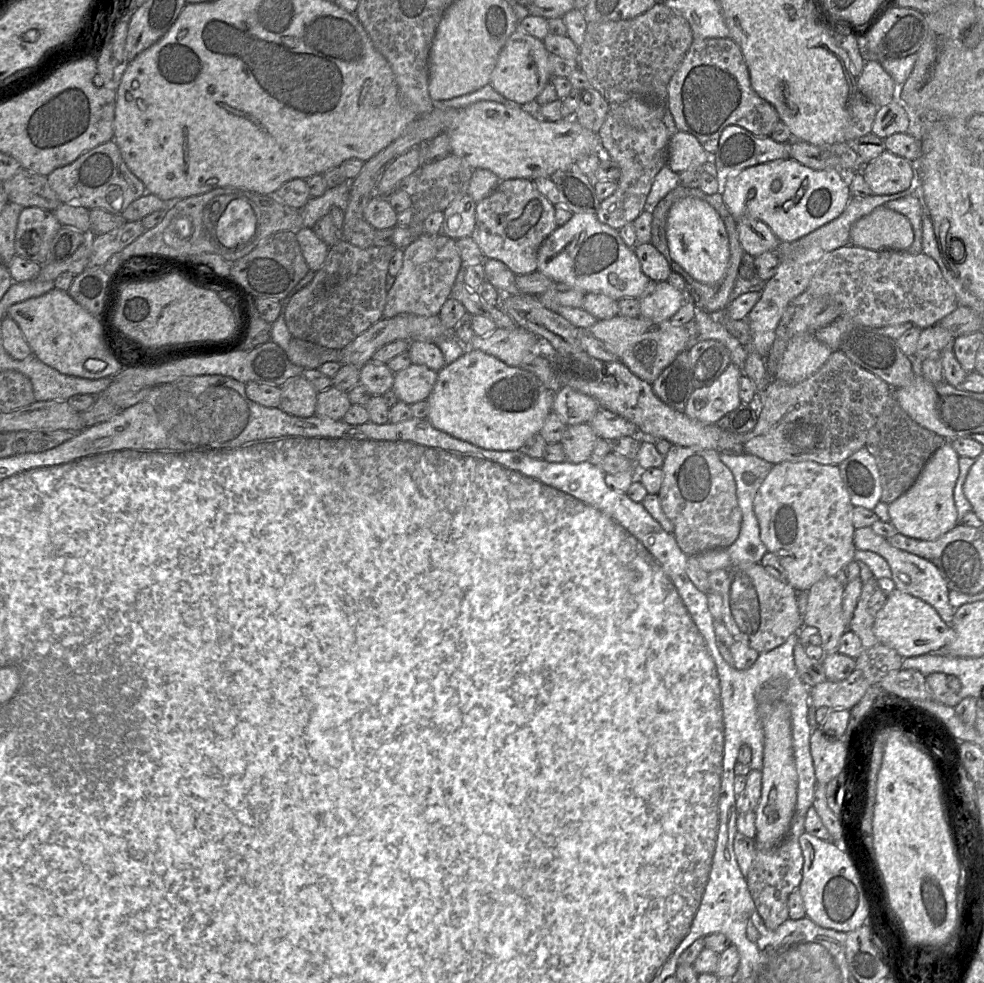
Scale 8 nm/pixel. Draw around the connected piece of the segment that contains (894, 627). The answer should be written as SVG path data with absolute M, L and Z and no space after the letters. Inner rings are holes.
M897 588L887 595L884 606L877 612L873 624L873 632L880 642L894 649L903 658L936 652L955 638L954 629L942 620L938 612L931 605Z

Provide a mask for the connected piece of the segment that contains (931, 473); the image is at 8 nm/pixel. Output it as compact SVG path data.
M950 442L938 448L929 458L914 484L888 504L890 523L898 533L910 538L931 541L957 525L954 487L959 476L959 455Z

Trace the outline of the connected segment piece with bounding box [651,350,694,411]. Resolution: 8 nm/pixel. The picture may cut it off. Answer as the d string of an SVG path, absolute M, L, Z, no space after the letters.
M688 350L680 352L651 384L654 394L666 405L683 411L694 388L690 377Z

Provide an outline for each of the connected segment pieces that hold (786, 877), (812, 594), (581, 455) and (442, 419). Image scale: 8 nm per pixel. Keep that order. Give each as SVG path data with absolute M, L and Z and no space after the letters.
M805 815L793 816L791 825L785 837L771 849L757 849L752 864L746 876L747 885L765 926L770 930L777 929L789 919L788 897L798 890L802 879L803 855L799 845L799 837L804 830Z
M836 576L826 577L808 590L803 623L819 630L825 654L837 651L841 636L849 628L843 617L843 593L844 586Z
M589 423L568 426L560 442L566 454L566 461L588 461L599 438Z
M476 349L465 353L437 374L429 395L428 421L438 430L486 450L515 451L535 434L539 434L547 416L552 412L554 394L528 370L509 366L500 359Z

